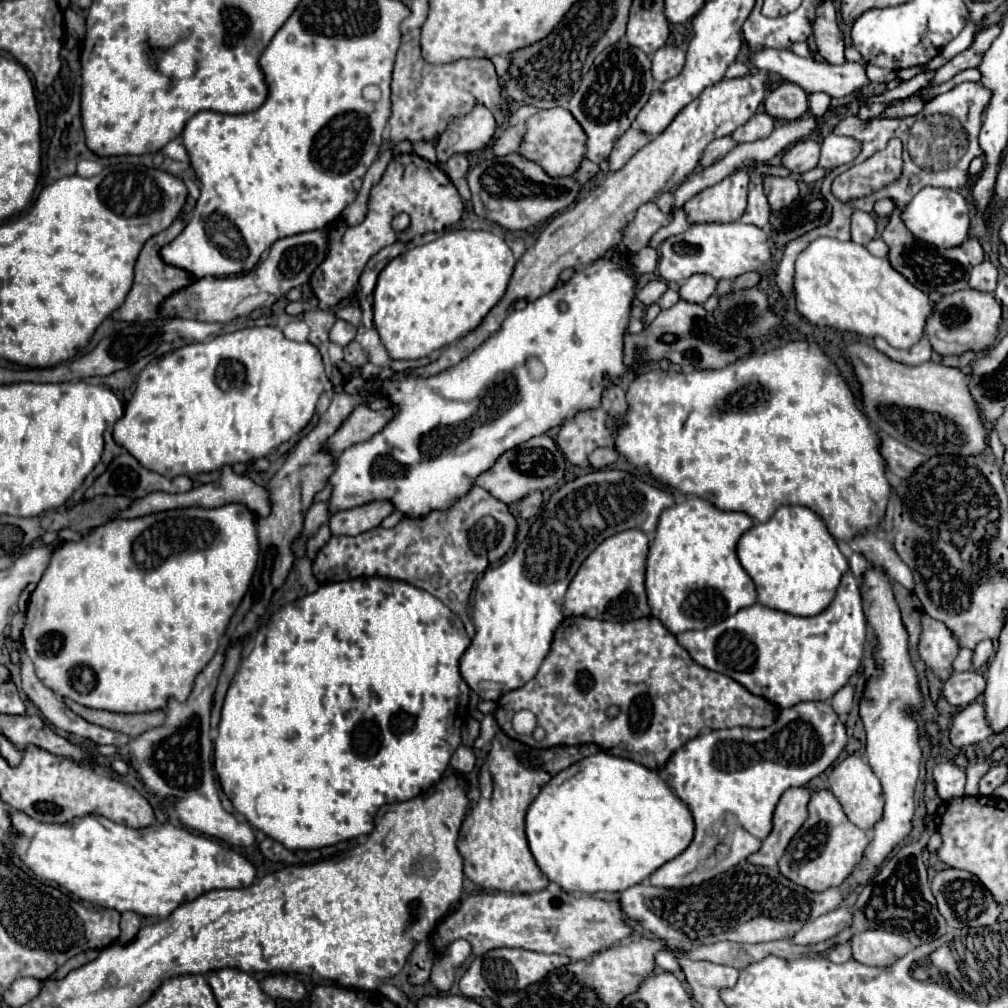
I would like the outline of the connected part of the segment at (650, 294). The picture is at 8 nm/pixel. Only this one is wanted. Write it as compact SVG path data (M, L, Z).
M655 279L655 281L649 281L645 287L641 287L641 289L637 291L637 299L639 299L645 307L649 307L651 303L657 303L657 299L659 299L665 291L667 291L667 283L661 281L661 279Z

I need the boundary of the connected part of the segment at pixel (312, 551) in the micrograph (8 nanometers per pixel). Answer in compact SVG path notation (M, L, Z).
M329 525L319 527L319 531L307 539L307 545L305 545L305 555L307 555L309 559L315 559L317 551L319 551L319 549L321 549L321 547L323 547L327 541L329 541L329 537L331 537Z

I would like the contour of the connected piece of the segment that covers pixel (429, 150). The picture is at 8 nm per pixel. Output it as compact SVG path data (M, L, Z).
M419 141L419 143L413 145L413 151L415 151L419 157L423 157L423 159L427 159L427 161L431 161L431 163L437 161L437 157L435 157L435 143L433 143L433 141Z

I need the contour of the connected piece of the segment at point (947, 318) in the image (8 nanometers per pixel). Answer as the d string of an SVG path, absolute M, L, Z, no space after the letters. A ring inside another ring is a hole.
M971 287L943 295L931 309L925 325L925 337L931 341L933 351L943 355L961 355L967 349L981 351L993 343L1001 323L1001 303L993 293L975 291Z

